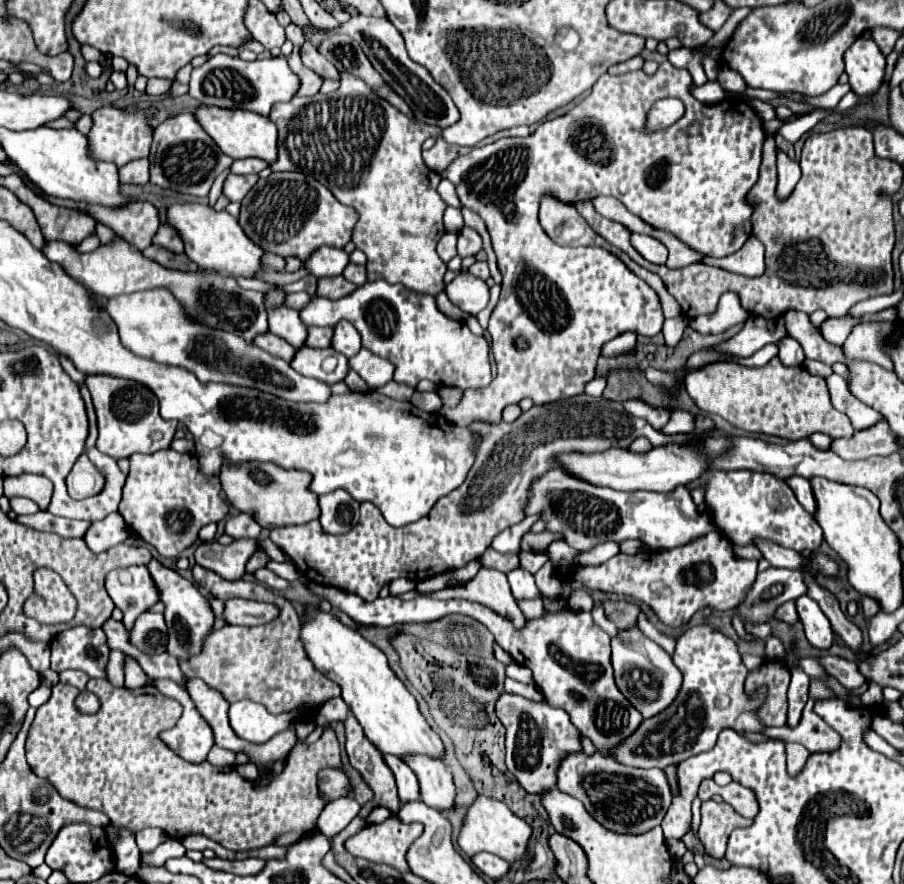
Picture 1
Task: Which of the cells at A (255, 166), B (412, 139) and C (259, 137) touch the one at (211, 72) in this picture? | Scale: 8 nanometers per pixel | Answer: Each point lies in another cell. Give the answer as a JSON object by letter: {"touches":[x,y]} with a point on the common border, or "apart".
{"A":"apart","B":{"touches":[281,102]},"C":{"touches":[235,108]}}

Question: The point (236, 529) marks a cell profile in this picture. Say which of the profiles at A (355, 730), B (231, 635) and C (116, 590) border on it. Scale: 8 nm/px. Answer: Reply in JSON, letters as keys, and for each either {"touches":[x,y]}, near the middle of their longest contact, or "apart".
{"A":"apart","B":"apart","C":"apart"}

